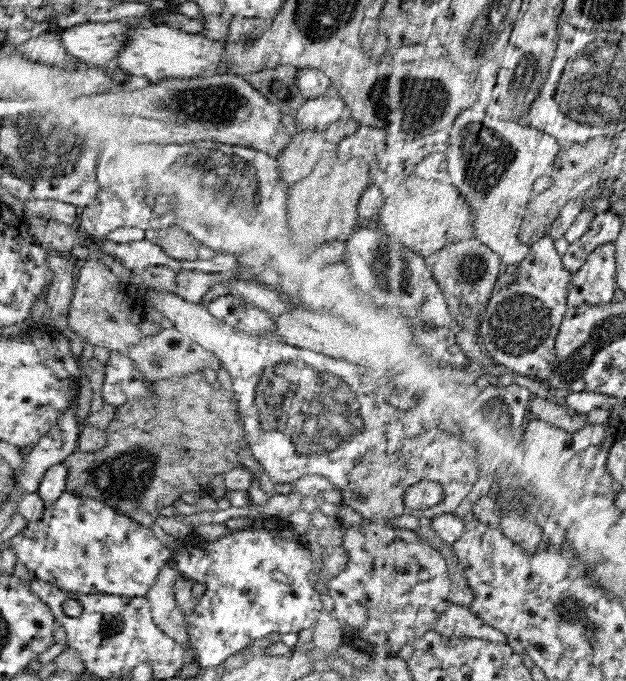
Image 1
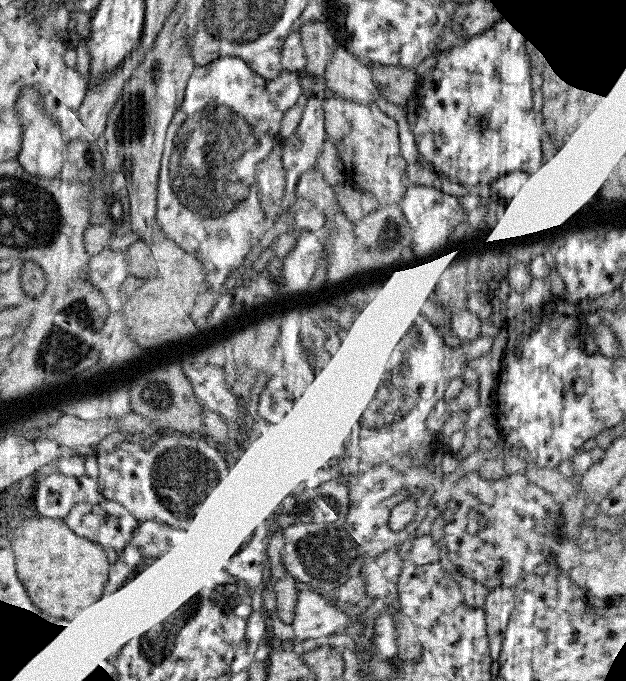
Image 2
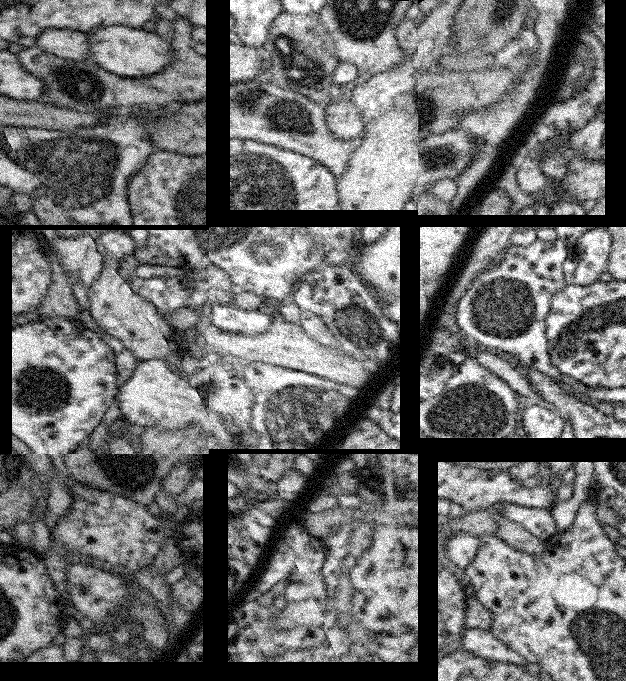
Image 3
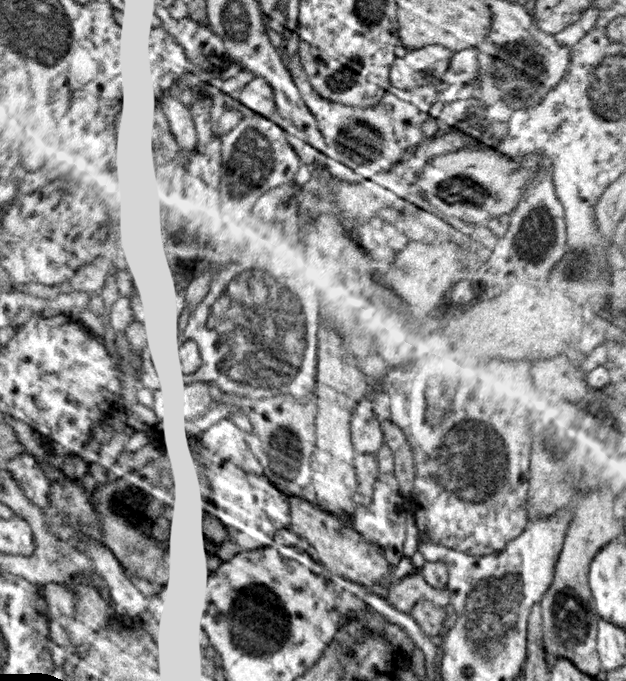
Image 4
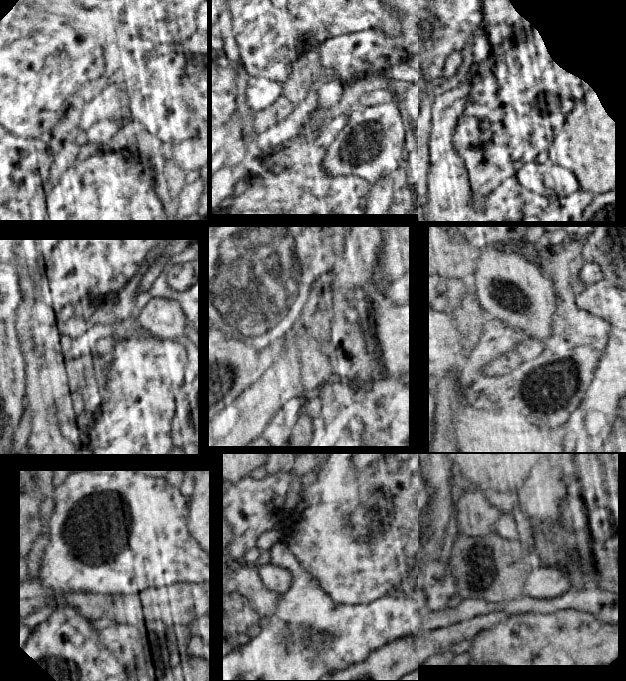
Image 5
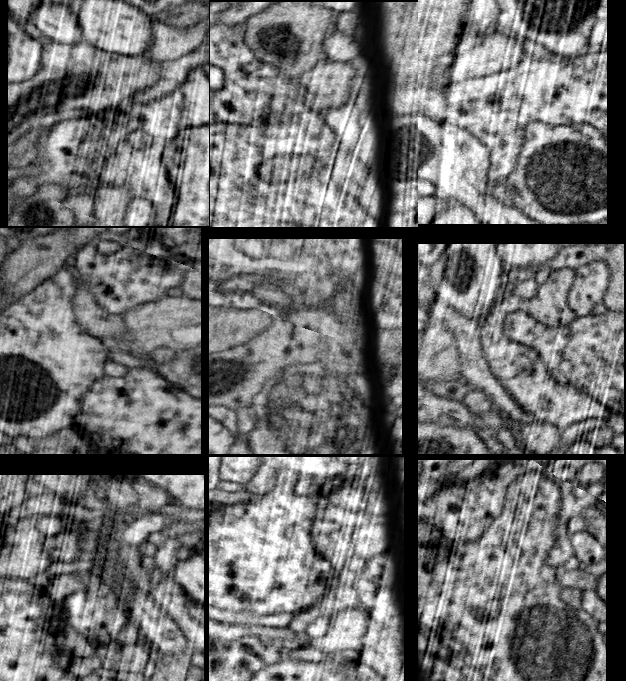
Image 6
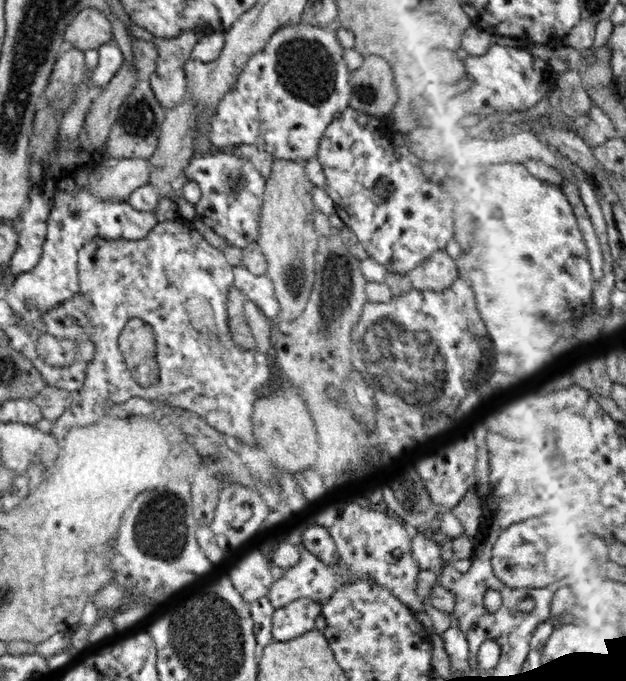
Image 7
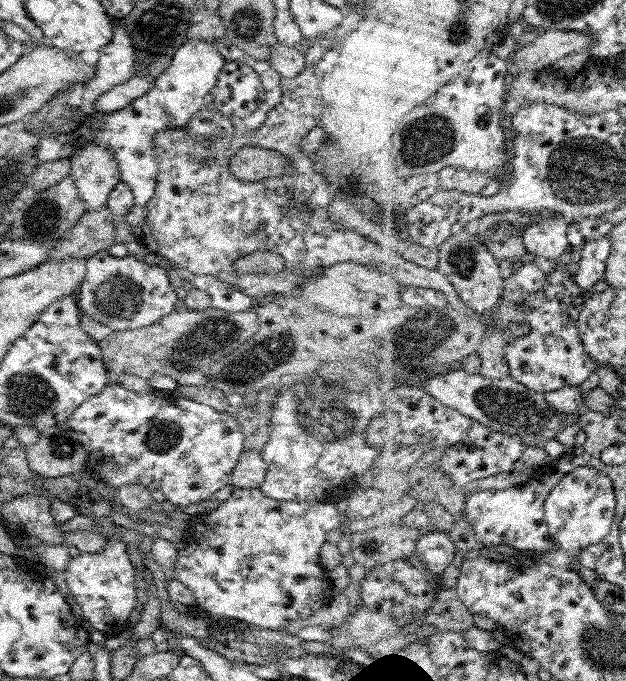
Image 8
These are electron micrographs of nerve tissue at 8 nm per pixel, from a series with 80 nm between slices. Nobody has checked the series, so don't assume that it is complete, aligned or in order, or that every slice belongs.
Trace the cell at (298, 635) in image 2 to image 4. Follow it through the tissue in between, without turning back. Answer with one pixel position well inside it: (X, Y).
(257, 94)

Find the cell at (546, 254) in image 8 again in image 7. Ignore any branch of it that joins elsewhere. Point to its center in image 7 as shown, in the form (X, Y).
(250, 569)

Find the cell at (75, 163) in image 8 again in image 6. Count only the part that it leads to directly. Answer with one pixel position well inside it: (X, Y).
(109, 203)

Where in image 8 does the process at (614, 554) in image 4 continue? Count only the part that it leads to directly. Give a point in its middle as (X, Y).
(67, 18)

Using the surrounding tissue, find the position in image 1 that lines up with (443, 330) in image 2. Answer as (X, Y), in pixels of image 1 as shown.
(251, 457)

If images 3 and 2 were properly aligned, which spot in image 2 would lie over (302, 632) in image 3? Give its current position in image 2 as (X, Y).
(611, 488)

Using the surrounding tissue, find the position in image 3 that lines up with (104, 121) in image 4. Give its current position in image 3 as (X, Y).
(521, 562)

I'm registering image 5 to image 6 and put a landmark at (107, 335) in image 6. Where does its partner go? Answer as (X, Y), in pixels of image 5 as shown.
(197, 500)

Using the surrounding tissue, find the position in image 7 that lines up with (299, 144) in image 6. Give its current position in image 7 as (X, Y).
(117, 363)

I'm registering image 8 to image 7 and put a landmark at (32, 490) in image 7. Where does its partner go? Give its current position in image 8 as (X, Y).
(368, 27)

